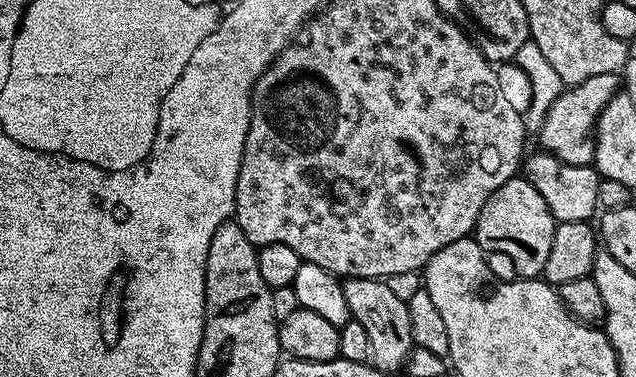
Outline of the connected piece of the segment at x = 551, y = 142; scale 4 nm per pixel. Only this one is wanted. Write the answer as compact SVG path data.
M619 73L596 74L596 78L588 78L588 82L580 82L567 87L552 102L543 124L536 132L541 151L551 152L560 162L568 162L572 166L593 165L594 162L594 126L598 115L608 106L610 99L620 91Z

